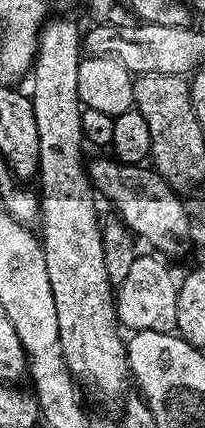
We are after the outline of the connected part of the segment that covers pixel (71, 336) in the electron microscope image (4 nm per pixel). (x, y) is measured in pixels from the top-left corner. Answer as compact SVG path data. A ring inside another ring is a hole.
M50 19L41 30L37 58L31 69L31 99L35 110L35 126L39 126L39 239L47 258L47 278L51 278L51 294L55 294L55 314L59 318L59 342L63 346L65 365L71 370L78 385L86 389L89 387L99 399L120 401L126 395L125 383L130 383L131 380L129 353L123 336L121 340L123 328L117 318L115 286L107 278L107 266L103 263L102 225L99 220L97 224L98 197L95 195L93 181L89 179L84 152L86 149L81 135L83 105L79 98L79 66L82 59L82 29L77 29L73 20Z

